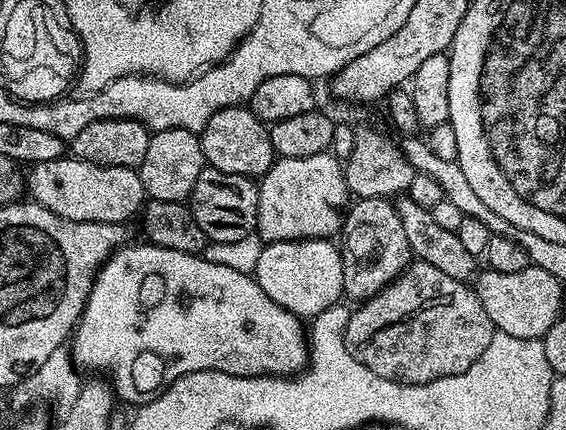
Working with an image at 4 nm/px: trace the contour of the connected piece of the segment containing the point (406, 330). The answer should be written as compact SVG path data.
M425 260L409 263L399 278L357 308L360 309L349 315L348 325L344 328L344 345L354 359L362 362L362 366L399 384L425 384L450 374L462 374L462 370L470 370L470 366L482 358L486 346L490 346L494 331L490 314L482 310L482 302L476 297L475 291L465 281L442 274L438 266L430 266L430 262Z

